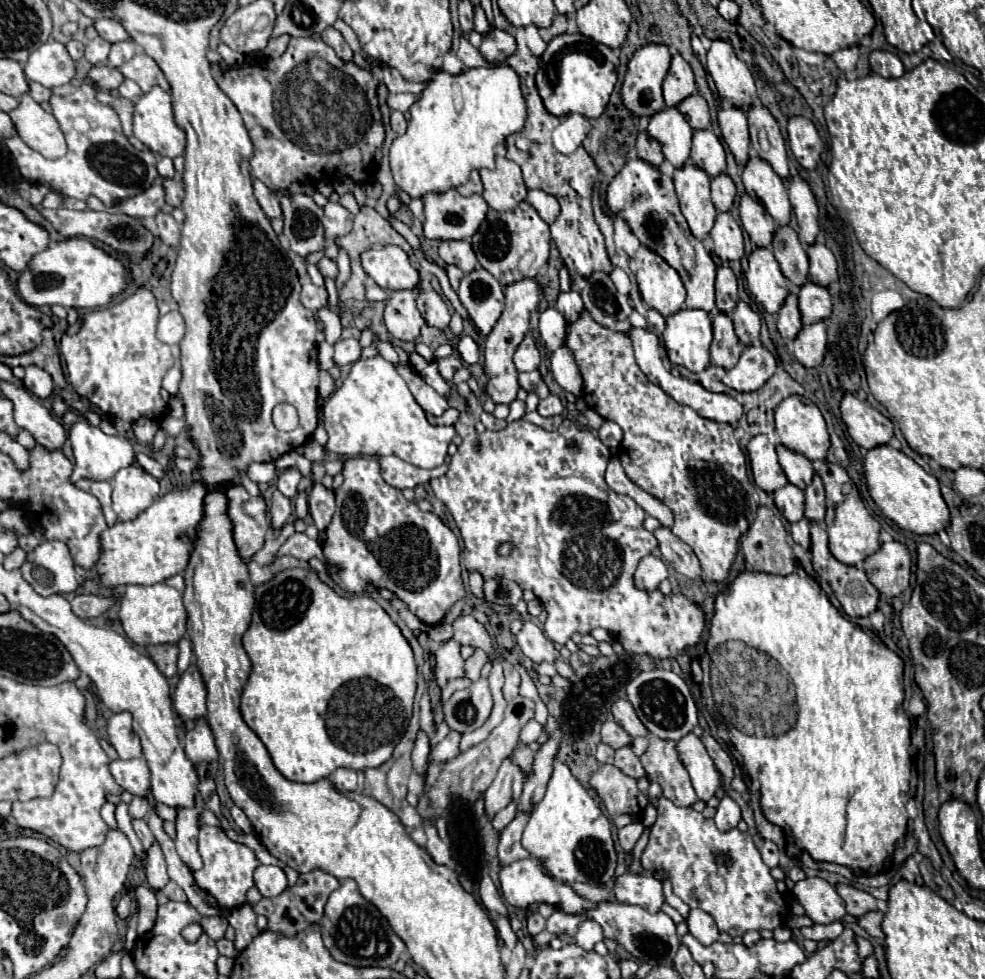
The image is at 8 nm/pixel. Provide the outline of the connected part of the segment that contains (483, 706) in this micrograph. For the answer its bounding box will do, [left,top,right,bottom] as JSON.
[444,679,492,733]

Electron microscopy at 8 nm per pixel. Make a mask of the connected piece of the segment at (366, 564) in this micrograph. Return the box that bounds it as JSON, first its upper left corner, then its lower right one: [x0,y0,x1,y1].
[324,457,466,627]

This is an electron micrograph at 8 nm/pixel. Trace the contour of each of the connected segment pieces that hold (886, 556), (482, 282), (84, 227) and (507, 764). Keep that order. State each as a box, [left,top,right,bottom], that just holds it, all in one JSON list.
[[864,541,910,597],[458,269,504,335],[40,207,154,259],[484,757,524,817]]

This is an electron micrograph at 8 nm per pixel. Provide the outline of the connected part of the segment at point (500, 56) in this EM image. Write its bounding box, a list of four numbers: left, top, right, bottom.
[480,27,516,63]

